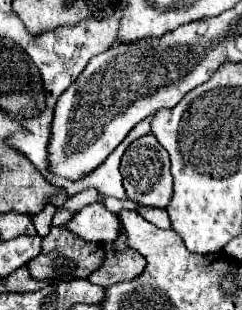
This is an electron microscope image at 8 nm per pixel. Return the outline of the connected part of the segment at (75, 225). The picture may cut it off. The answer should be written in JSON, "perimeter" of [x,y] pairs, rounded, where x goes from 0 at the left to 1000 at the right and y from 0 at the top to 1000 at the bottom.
{"perimeter":[[[388,652],[347,665],[281,723],[298,748],[314,748],[331,768],[364,781],[463,781],[488,768],[496,716],[488,703],[430,677],[421,652]]]}

